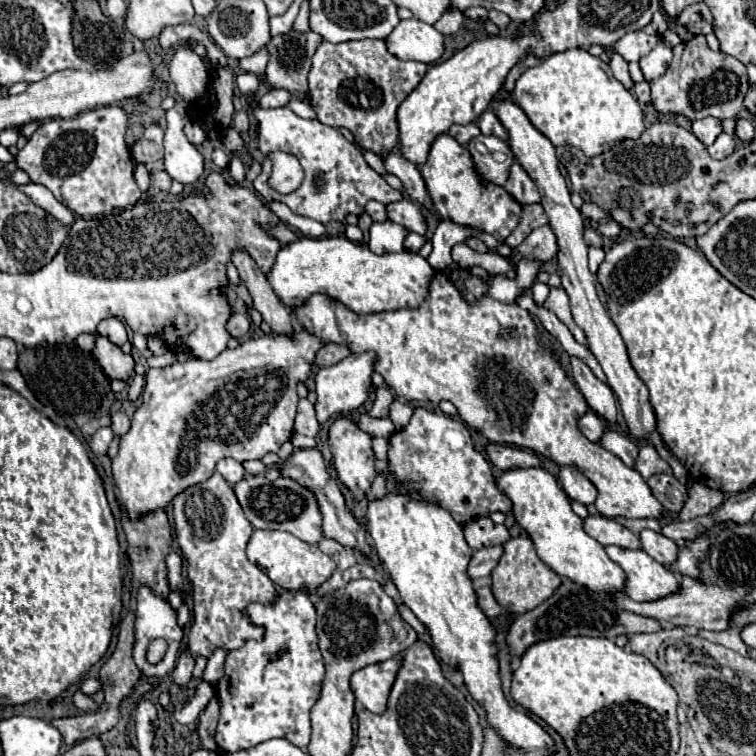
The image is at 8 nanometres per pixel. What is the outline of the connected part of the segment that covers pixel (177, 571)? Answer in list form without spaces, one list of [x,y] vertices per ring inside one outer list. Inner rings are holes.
[[[169,553],[167,557],[167,567],[169,567],[169,585],[171,589],[181,587],[183,583],[183,557],[179,553]]]

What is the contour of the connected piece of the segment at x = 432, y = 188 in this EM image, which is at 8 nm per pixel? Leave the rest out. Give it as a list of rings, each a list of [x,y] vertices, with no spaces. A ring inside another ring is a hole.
[[[443,133],[433,141],[429,157],[423,165],[419,165],[419,171],[425,179],[431,201],[443,219],[491,233],[499,243],[503,243],[517,227],[521,219],[521,205],[501,187],[489,187],[489,191],[485,191],[485,187],[477,183],[477,175],[473,175],[469,151],[461,147],[451,135]]]

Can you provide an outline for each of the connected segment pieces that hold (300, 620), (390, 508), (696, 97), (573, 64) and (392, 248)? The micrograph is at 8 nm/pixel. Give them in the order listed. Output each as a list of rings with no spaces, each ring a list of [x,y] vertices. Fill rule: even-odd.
[[[283,591],[269,605],[249,603],[245,607],[245,615],[255,627],[263,627],[265,635],[261,641],[247,641],[243,647],[227,653],[225,675],[215,685],[215,695],[221,705],[215,743],[219,745],[221,751],[233,753],[233,751],[251,749],[253,745],[273,737],[285,737],[293,745],[307,749],[309,735],[311,735],[309,711],[319,699],[321,681],[325,677],[323,657],[319,653],[317,633],[315,633],[315,607],[305,593]]]
[[[395,493],[369,503],[367,519],[373,547],[389,571],[401,601],[427,627],[439,659],[453,669],[461,669],[465,687],[487,713],[487,723],[513,747],[553,751],[555,739],[529,715],[515,711],[505,699],[499,677],[495,627],[477,605],[473,581],[467,575],[473,549],[463,537],[463,527],[445,509]]]
[[[697,35],[673,47],[673,63],[667,73],[651,81],[653,107],[661,113],[681,113],[687,119],[735,119],[743,109],[743,97],[749,87],[745,65],[721,51],[711,51],[705,37]]]
[[[585,49],[561,51],[561,55],[551,55],[549,59],[543,59],[537,67],[527,69],[515,83],[513,101],[525,111],[533,127],[541,131],[555,147],[559,145],[577,147],[587,157],[599,155],[606,149],[610,149],[611,143],[613,147],[616,142],[637,139],[645,129],[643,111],[637,99],[609,73],[601,57],[595,57]]]
[[[385,221],[385,223],[373,223],[369,235],[371,235],[369,249],[377,255],[387,255],[387,253],[399,253],[403,249],[407,229],[403,229],[393,221]]]

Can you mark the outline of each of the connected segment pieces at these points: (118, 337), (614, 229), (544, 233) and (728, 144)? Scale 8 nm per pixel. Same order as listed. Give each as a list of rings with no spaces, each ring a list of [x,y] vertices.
[[[117,317],[103,319],[103,321],[99,323],[99,327],[97,327],[97,333],[103,335],[103,337],[107,337],[111,343],[115,343],[115,345],[119,345],[119,347],[127,341],[127,327],[125,327],[125,323],[123,323],[121,319],[117,319]]]
[[[607,221],[607,223],[599,223],[597,231],[603,235],[603,237],[609,237],[609,239],[615,239],[621,231],[621,227],[615,223],[615,221]]]
[[[541,225],[533,229],[531,235],[519,247],[515,247],[515,255],[511,257],[511,261],[517,263],[521,257],[549,261],[555,255],[557,255],[557,239],[553,235],[553,229],[549,225]]]
[[[721,133],[721,135],[715,139],[715,143],[707,147],[707,151],[709,151],[709,155],[711,155],[713,159],[725,159],[725,157],[729,157],[729,155],[733,153],[735,145],[737,145],[737,143],[735,143],[733,135]]]

